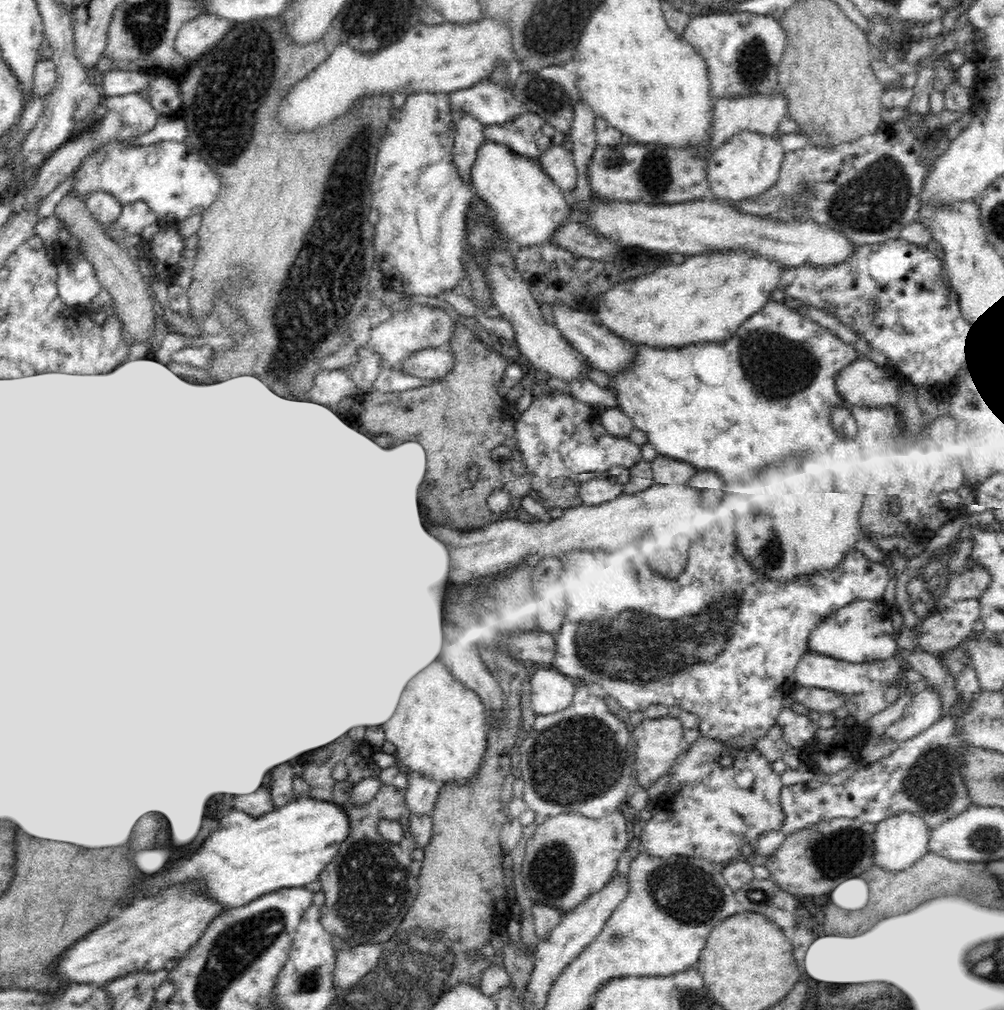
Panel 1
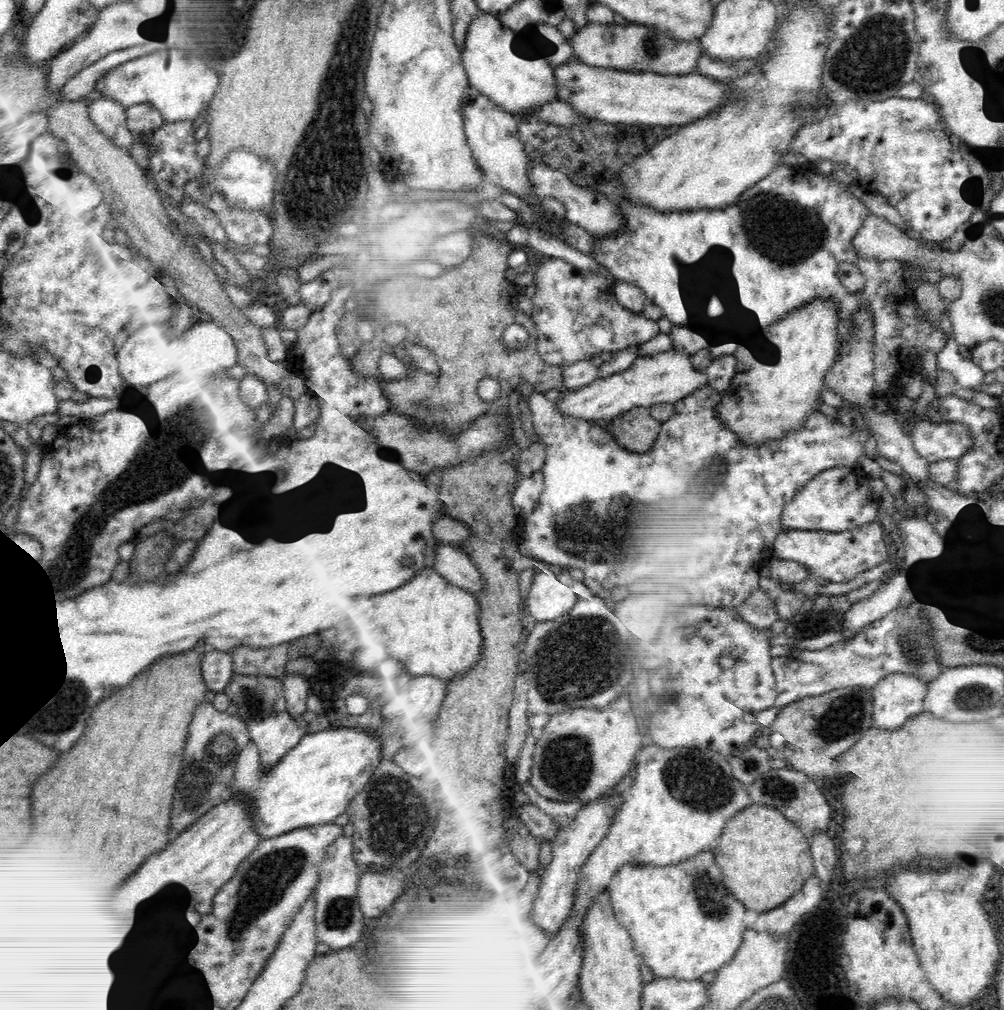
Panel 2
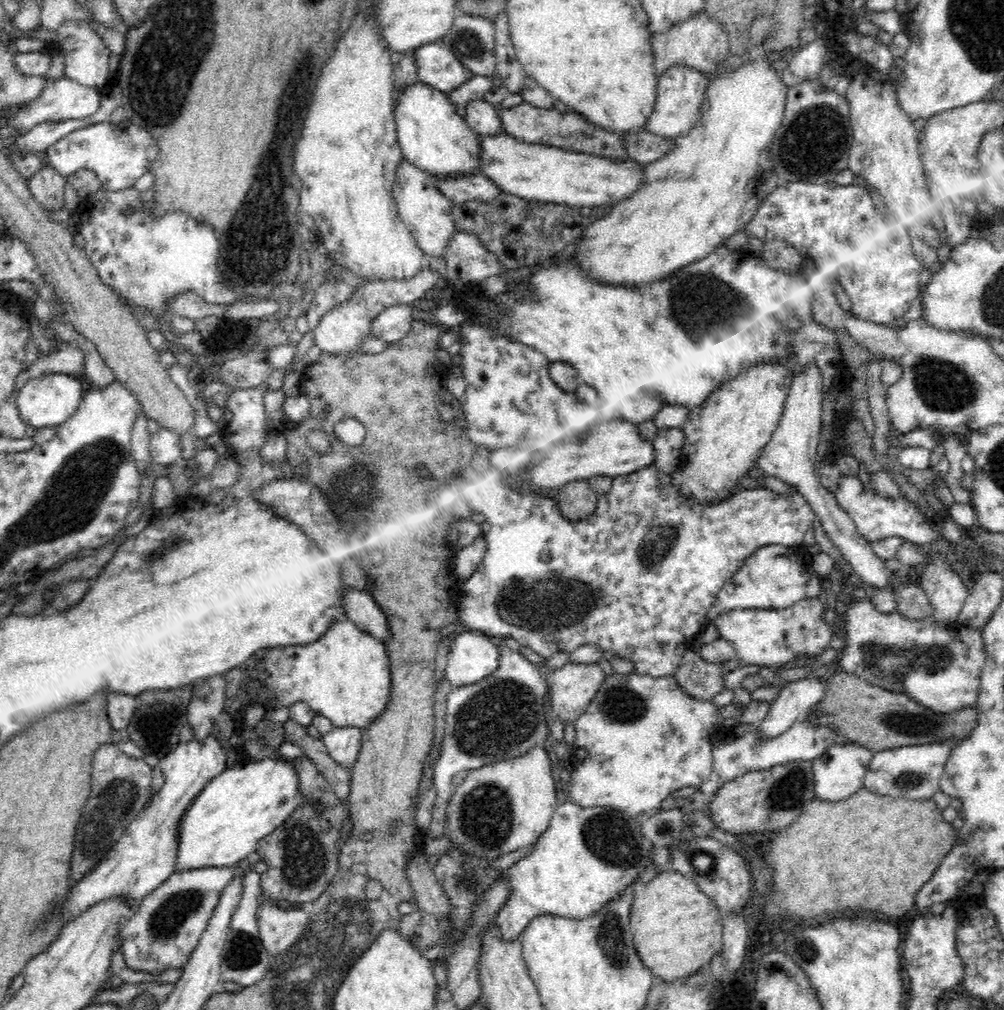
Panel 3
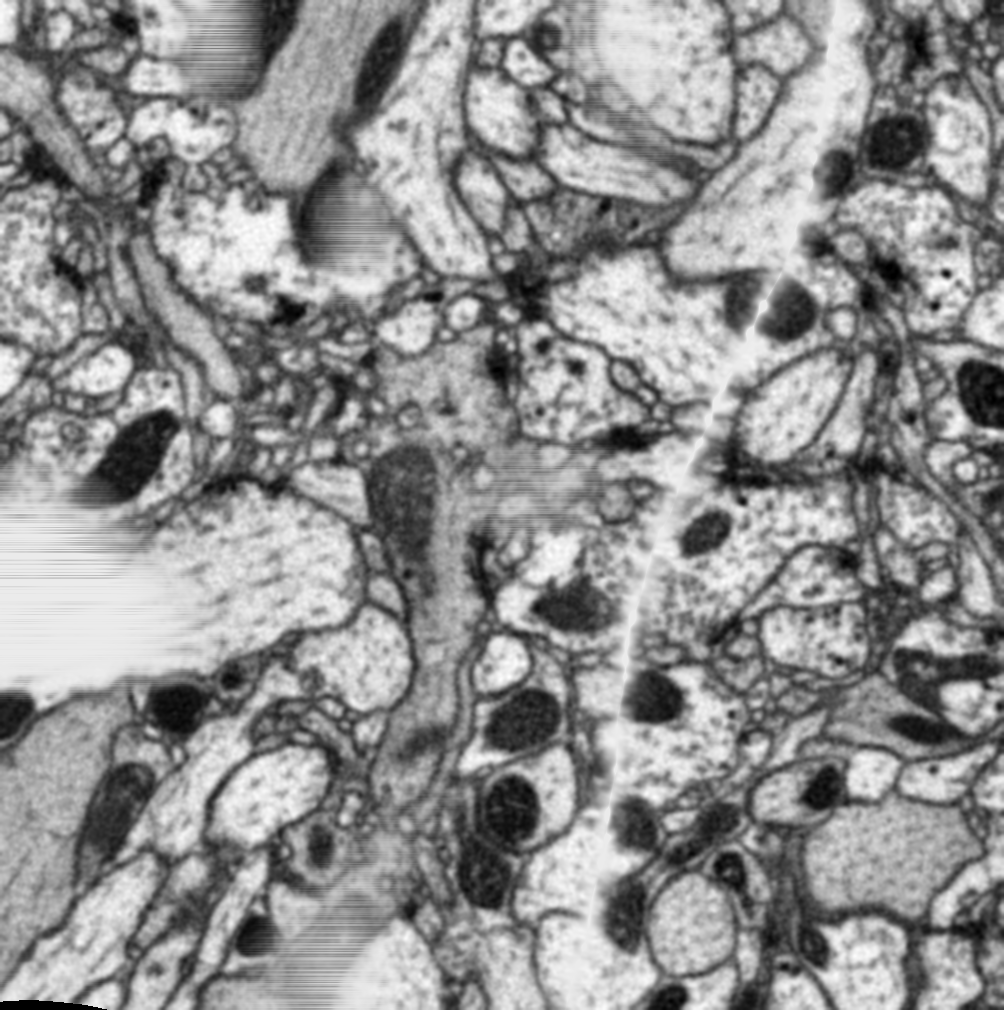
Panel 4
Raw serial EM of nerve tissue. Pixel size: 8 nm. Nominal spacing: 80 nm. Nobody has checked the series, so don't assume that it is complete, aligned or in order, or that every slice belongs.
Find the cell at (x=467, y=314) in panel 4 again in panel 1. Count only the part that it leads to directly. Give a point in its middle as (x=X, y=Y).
(x=430, y=365)

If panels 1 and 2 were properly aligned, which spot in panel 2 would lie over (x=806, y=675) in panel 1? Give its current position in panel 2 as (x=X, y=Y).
(x=785, y=549)

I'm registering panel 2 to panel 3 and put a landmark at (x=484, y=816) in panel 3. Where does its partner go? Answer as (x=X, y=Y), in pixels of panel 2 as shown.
(x=569, y=756)

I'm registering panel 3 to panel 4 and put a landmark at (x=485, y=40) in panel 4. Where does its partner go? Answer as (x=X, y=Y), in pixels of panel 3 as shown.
(x=406, y=46)

